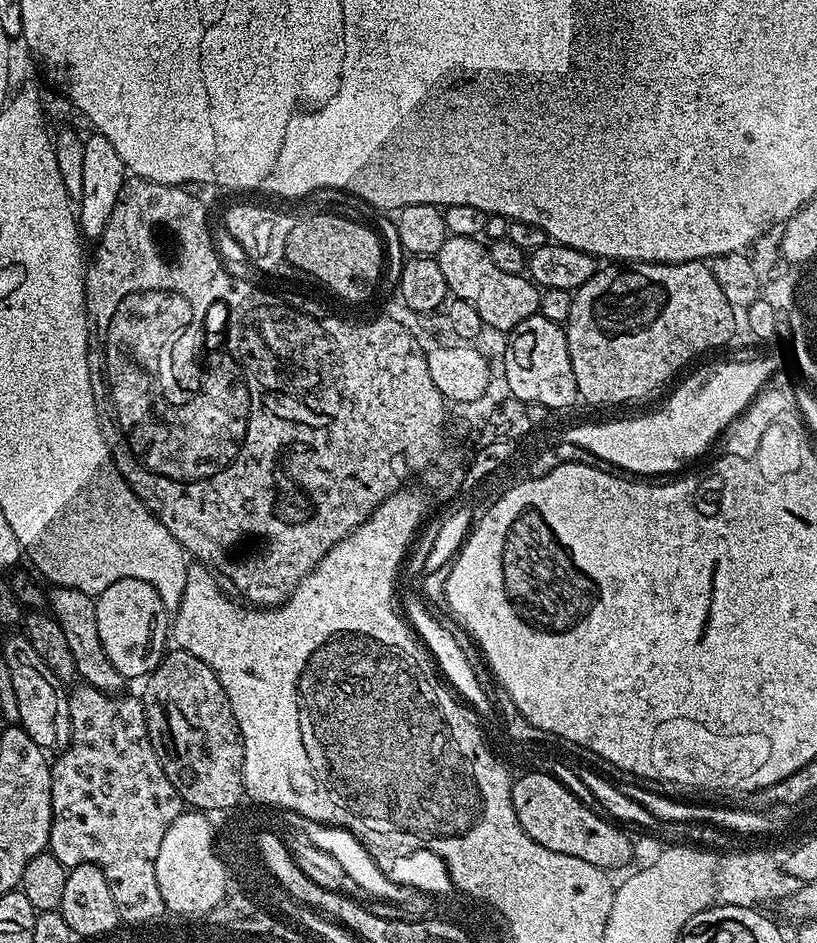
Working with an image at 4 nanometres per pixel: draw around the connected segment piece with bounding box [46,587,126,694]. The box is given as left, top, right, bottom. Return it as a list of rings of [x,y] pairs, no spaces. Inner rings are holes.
[[[53,587],[51,591],[47,593],[46,600],[50,608],[52,604],[51,613],[60,624],[62,633],[66,634],[67,645],[70,646],[74,658],[77,677],[87,687],[96,688],[100,692],[123,693],[126,678],[118,670],[118,666],[110,662],[110,654],[106,654],[106,646],[102,646],[102,638],[98,638],[98,614],[95,599],[89,593],[73,588]]]

